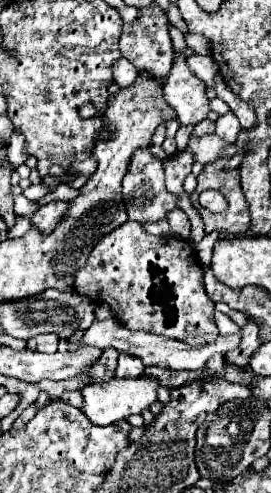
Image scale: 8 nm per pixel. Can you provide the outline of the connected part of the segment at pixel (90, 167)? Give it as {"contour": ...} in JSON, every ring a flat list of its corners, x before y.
{"contour":[[89,157,85,159,85,161,75,161,75,163,73,163,73,167,77,169,77,173,79,173,79,175,87,175,87,177,89,177,89,175,95,171,97,163,95,163,95,159,93,159,93,157]]}

